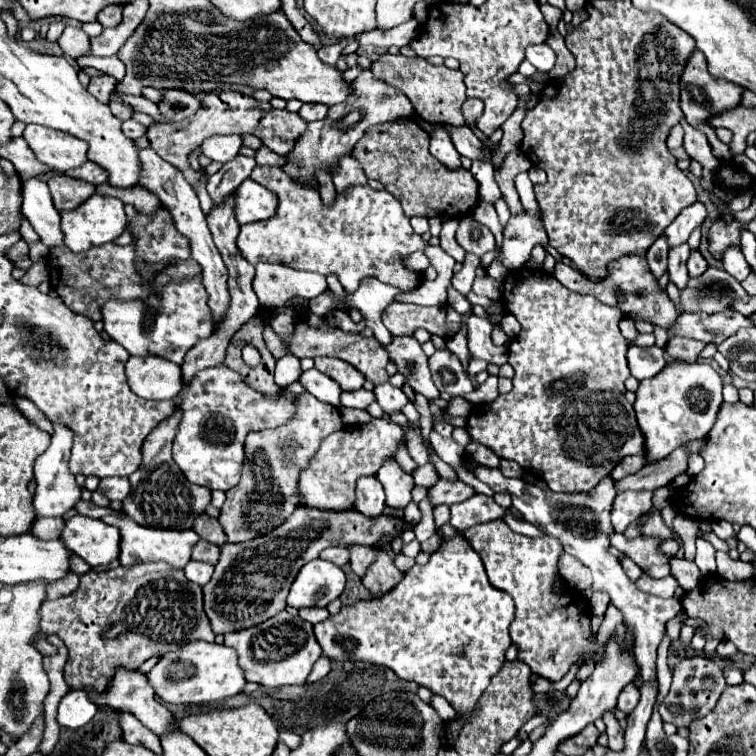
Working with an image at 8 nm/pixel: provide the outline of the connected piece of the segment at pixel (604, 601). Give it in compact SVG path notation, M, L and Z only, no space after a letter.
M603 591L593 593L593 597L589 599L589 609L591 609L591 613L593 613L595 617L603 617L607 605L609 605L609 595L603 593Z

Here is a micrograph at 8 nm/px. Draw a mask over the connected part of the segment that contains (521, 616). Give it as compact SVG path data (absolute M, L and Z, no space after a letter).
M491 521L469 527L465 539L481 555L487 577L493 587L507 591L515 601L515 621L511 623L511 639L519 647L519 661L527 663L537 675L559 681L579 659L599 659L603 645L591 641L589 611L579 591L567 589L561 597L551 595L557 559L563 551L555 537L525 537L513 533L505 521Z

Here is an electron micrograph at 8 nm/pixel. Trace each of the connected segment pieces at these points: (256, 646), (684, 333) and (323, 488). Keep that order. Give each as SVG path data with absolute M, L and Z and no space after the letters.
M281 611L273 619L259 623L259 627L227 633L225 645L237 651L239 665L245 669L247 681L255 681L271 689L283 685L303 685L315 661L321 657L321 647L313 635L313 625L287 611Z
M725 311L715 315L681 313L675 321L675 327L671 327L671 331L667 333L719 345L741 327L751 327L751 321L737 311Z
M387 417L331 433L323 439L315 459L299 477L303 503L319 509L351 509L355 501L355 481L361 475L375 475L385 459L393 459L401 439L401 427Z

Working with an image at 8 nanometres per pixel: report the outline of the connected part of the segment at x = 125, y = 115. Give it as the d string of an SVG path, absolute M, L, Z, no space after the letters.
M109 101L109 107L111 107L111 111L115 111L115 115L119 119L129 119L133 115L133 107L131 105L125 105L121 101Z

